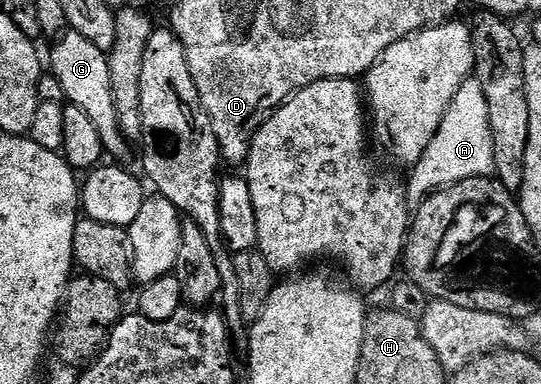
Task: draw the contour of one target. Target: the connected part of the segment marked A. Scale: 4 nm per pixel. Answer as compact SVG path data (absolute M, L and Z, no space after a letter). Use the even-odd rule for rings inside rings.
M475 76L466 79L458 94L446 108L446 116L442 116L442 124L430 140L426 152L422 152L422 160L411 167L406 178L408 201L419 204L429 194L442 186L453 186L462 180L486 178L495 175L494 148L490 144L490 112L486 108L486 92L482 92L482 84Z

